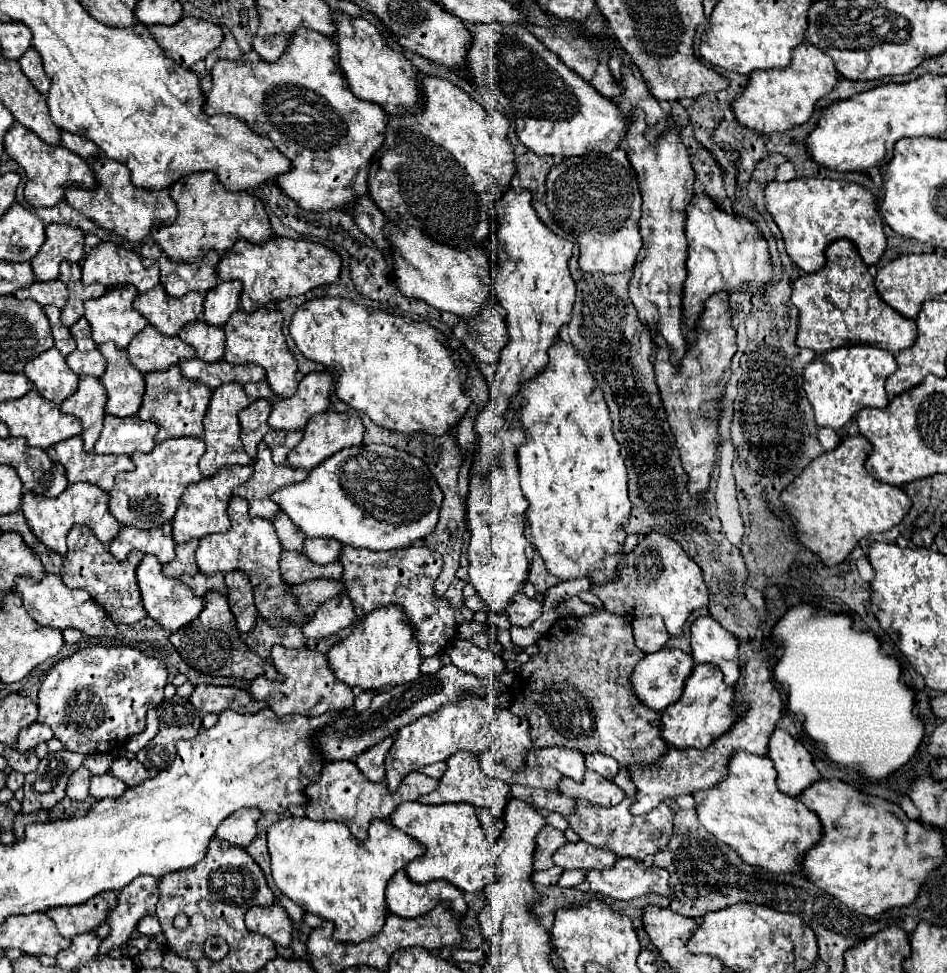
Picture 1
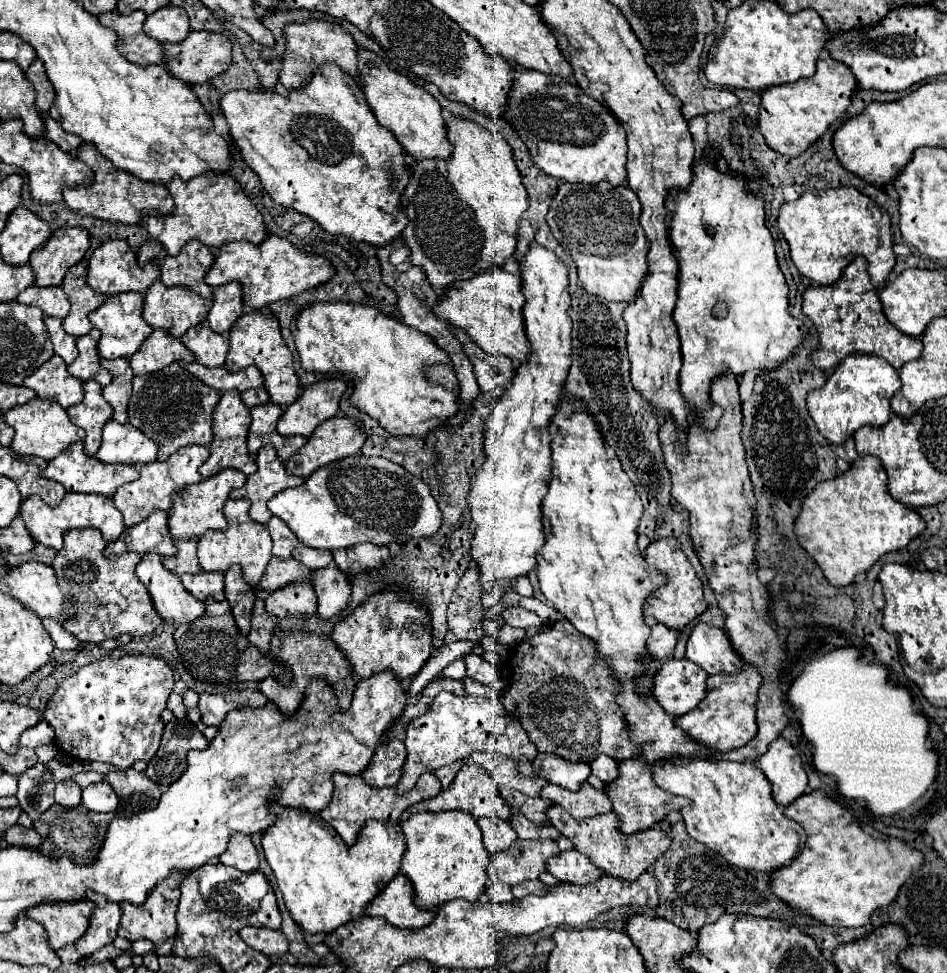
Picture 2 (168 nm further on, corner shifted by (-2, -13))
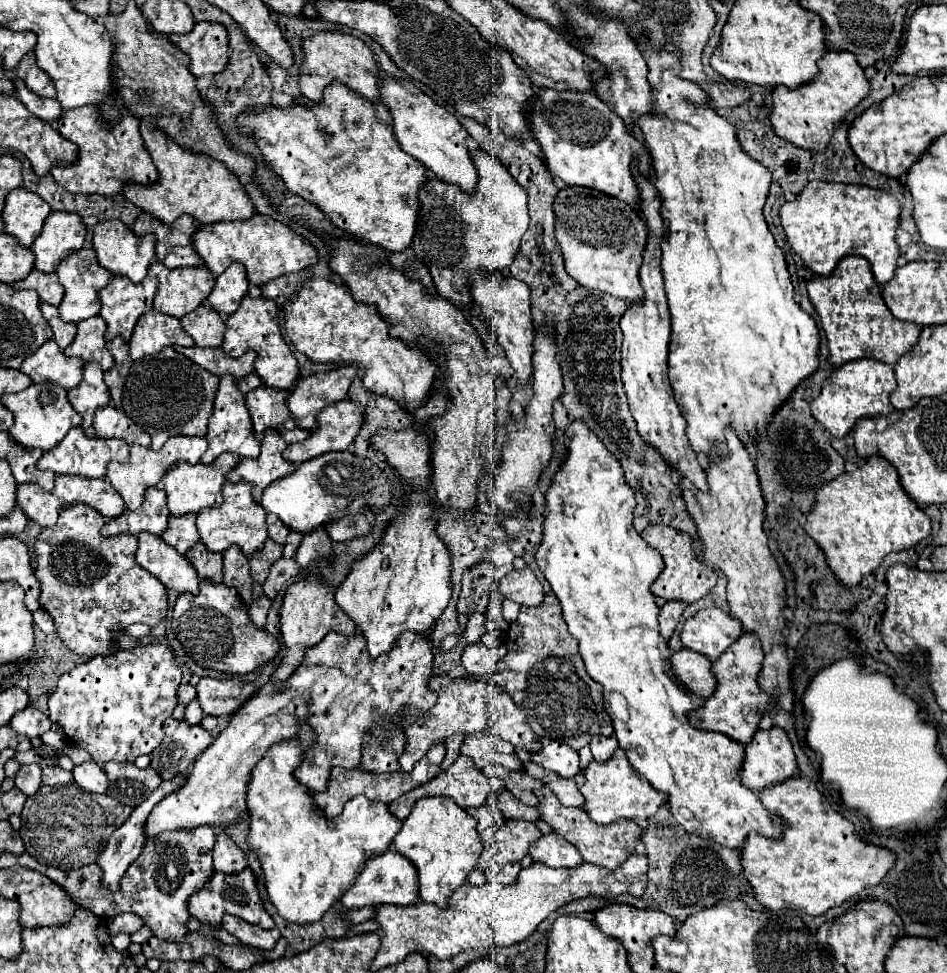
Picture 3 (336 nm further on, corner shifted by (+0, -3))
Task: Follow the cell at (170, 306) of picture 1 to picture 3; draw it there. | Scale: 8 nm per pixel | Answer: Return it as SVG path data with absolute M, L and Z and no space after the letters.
M153 262L149 274L159 280L155 310L175 318L183 318L199 308L215 286L215 276L205 266L167 270L161 262Z

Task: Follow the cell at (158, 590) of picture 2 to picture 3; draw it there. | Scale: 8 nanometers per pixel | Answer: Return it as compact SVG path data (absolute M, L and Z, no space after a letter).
M139 534L139 548L135 560L141 568L153 574L167 590L175 590L179 594L199 594L199 576L195 568L171 546L167 546L161 536Z

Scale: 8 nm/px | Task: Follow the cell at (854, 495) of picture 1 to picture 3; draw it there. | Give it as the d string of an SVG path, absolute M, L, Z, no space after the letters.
M871 456L855 472L845 472L817 490L805 532L825 552L835 576L845 586L857 586L865 574L877 570L885 554L907 550L927 538L931 520L901 490L897 470L883 456Z

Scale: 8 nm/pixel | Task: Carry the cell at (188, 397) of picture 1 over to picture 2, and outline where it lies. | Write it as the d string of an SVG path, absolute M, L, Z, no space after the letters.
M173 362L163 370L133 378L133 394L127 414L129 422L159 446L157 460L163 462L183 446L211 444L211 414L219 398L221 394L217 390L201 384L201 380Z

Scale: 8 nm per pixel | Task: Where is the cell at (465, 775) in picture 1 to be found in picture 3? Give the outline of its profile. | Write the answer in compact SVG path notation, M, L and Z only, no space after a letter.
M459 756L459 758L449 766L447 772L441 772L435 780L431 780L431 782L427 782L427 784L415 788L415 790L403 794L401 798L397 798L395 802L389 804L389 810L391 810L397 818L405 820L405 818L411 814L413 804L415 804L419 798L427 798L427 796L449 796L449 798L453 798L461 808L471 808L471 806L479 808L479 806L487 804L487 800L489 800L491 796L495 796L499 790L505 790L505 786L503 786L501 780L495 780L495 778L487 776L485 772L481 772L479 768L475 768L475 764L471 762L471 758Z

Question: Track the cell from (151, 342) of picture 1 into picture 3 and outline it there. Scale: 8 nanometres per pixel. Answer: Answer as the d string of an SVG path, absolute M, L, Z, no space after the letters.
M149 310L139 318L133 336L129 340L129 356L141 360L157 354L167 346L193 346L193 338L183 330L181 322L173 316L165 316L157 310Z

